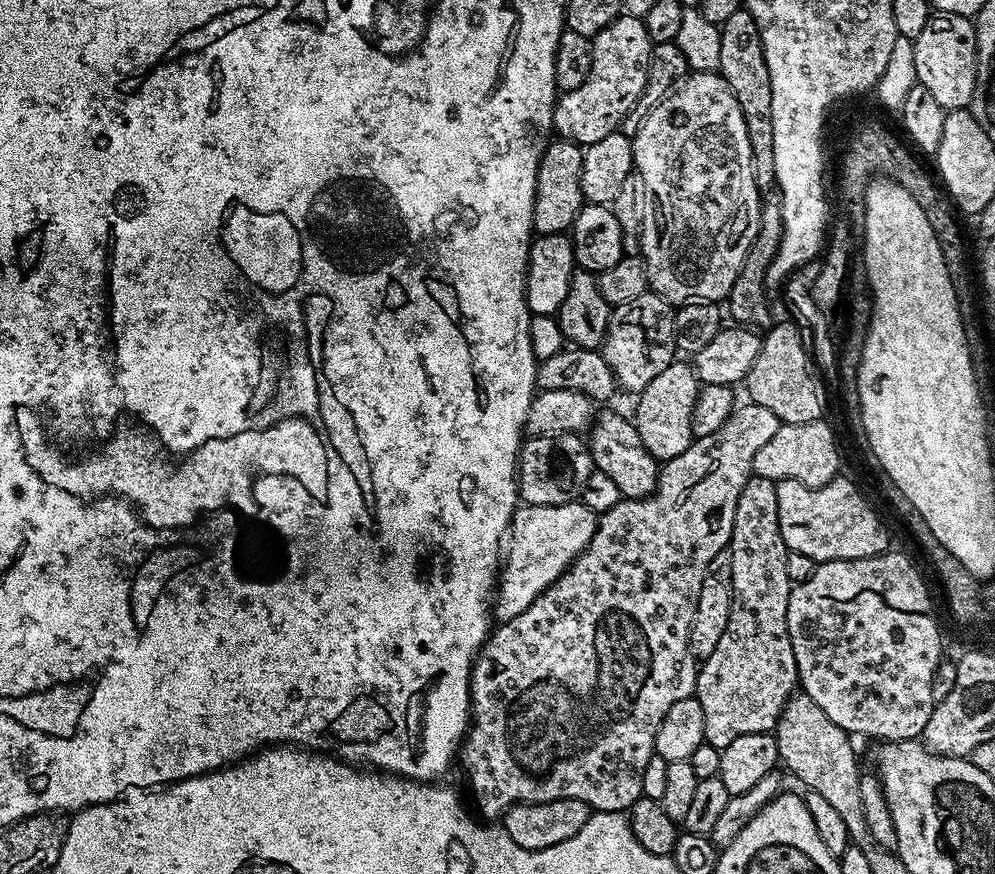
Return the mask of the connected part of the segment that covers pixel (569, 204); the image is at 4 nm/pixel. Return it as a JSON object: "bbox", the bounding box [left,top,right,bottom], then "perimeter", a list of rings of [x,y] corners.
{"bbox":[533,138,586,235],"perimeter":[[[556,138],[544,148],[536,175],[536,197],[534,198],[533,229],[539,235],[567,233],[574,218],[578,218],[586,201],[582,194],[582,158],[584,148],[573,140]]]}

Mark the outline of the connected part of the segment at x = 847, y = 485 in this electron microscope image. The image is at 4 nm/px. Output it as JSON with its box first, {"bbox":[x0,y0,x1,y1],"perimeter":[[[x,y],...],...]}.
{"bbox":[777,474,889,562],"perimeter":[[[844,474],[836,475],[832,481],[826,482],[821,488],[811,488],[796,480],[777,480],[778,490],[778,526],[782,534],[782,542],[789,553],[805,556],[811,562],[825,560],[857,560],[870,558],[879,552],[889,551],[888,532],[882,521],[876,517],[874,509],[868,505],[866,497],[860,493],[860,488],[852,480],[847,480]]]}

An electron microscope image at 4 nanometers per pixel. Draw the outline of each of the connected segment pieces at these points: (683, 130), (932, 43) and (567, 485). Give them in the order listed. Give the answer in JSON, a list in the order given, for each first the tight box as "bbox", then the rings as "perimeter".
[{"bbox":[632,71,762,306],"perimeter":[[[719,71],[695,72],[685,75],[682,83],[673,88],[669,96],[650,114],[646,114],[646,122],[642,122],[642,130],[638,130],[632,141],[632,166],[635,175],[640,175],[638,184],[648,193],[643,193],[642,207],[640,209],[640,250],[639,255],[644,257],[646,274],[648,275],[648,287],[657,292],[663,300],[668,300],[673,306],[687,304],[689,302],[724,302],[727,301],[730,290],[734,286],[734,278],[738,278],[738,270],[742,270],[742,262],[754,242],[754,234],[758,234],[760,225],[760,206],[762,194],[754,182],[754,170],[752,169],[752,155],[750,154],[750,138],[746,138],[746,122],[742,118],[742,110],[730,90],[730,86],[724,81]]]},{"bbox":[914,12,976,110],"perimeter":[[[942,12],[928,17],[922,34],[914,41],[914,66],[919,84],[930,90],[930,95],[946,110],[968,108],[976,85],[976,25],[969,17],[953,12]]]},{"bbox":[516,432,593,504],"perimeter":[[[563,432],[553,436],[528,436],[521,443],[520,459],[516,461],[516,491],[524,504],[568,504],[583,497],[593,470],[592,452],[583,435]]]}]

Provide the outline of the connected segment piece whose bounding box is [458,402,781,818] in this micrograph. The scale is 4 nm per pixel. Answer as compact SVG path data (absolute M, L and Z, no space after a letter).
M744 402L733 408L730 418L726 418L726 422L722 422L722 426L718 430L714 430L714 434L695 437L692 445L686 450L682 450L682 454L678 454L678 458L663 461L655 492L637 500L621 498L614 506L610 506L610 510L599 513L596 529L594 530L594 538L590 538L590 542L585 546L582 555L543 594L538 598L534 598L534 602L530 602L530 606L526 606L526 610L522 610L522 614L518 614L518 618L503 621L499 625L500 629L497 627L485 640L483 648L476 655L476 661L472 664L472 711L470 713L468 731L458 749L458 764L464 767L464 772L468 775L468 788L472 791L472 796L476 799L477 806L480 807L481 813L479 812L479 815L481 817L496 816L496 818L500 818L503 817L508 809L513 808L515 804L541 804L542 802L554 802L562 798L578 798L578 802L586 802L589 808L598 812L624 812L632 807L633 802L644 795L642 774L646 774L646 762L650 762L650 758L656 751L656 731L658 726L662 724L662 718L666 718L666 714L670 710L670 706L674 706L674 702L682 702L682 698L693 695L696 690L698 657L692 653L692 647L690 646L690 622L694 622L694 610L698 606L698 593L702 591L702 582L708 577L708 567L714 558L714 554L725 551L728 547L728 541L732 539L734 510L738 506L738 494L742 494L742 486L746 486L749 476L753 475L752 463L754 462L754 456L758 453L758 450L762 449L762 446L766 445L766 442L769 442L774 434L778 433L780 426L778 414L772 413L771 410L766 410L766 406Z

